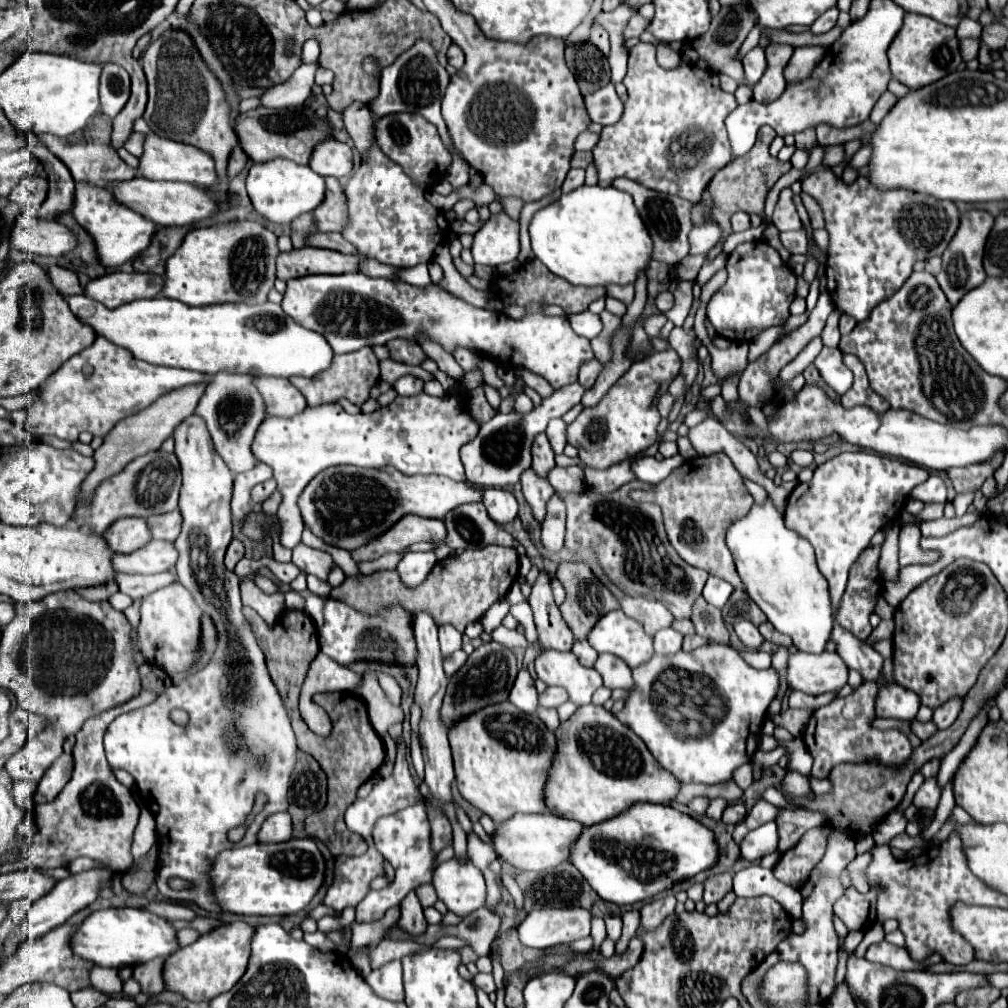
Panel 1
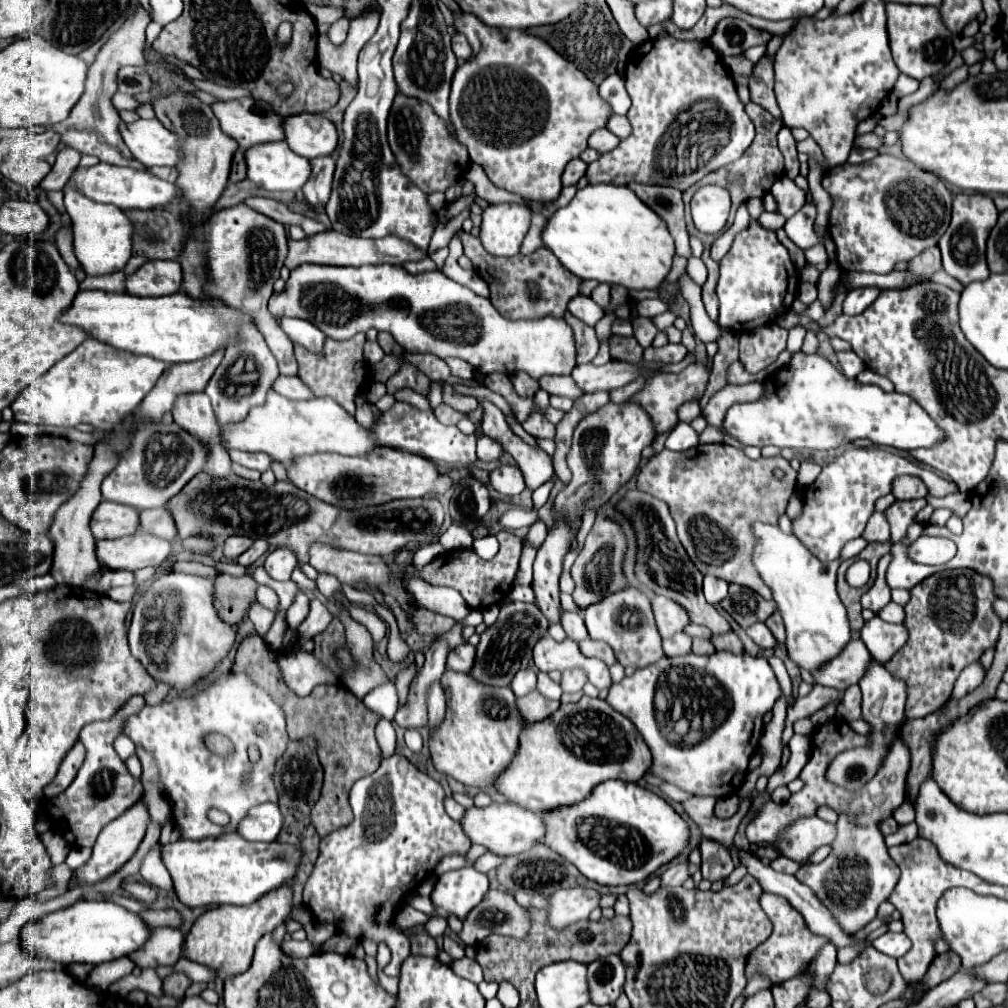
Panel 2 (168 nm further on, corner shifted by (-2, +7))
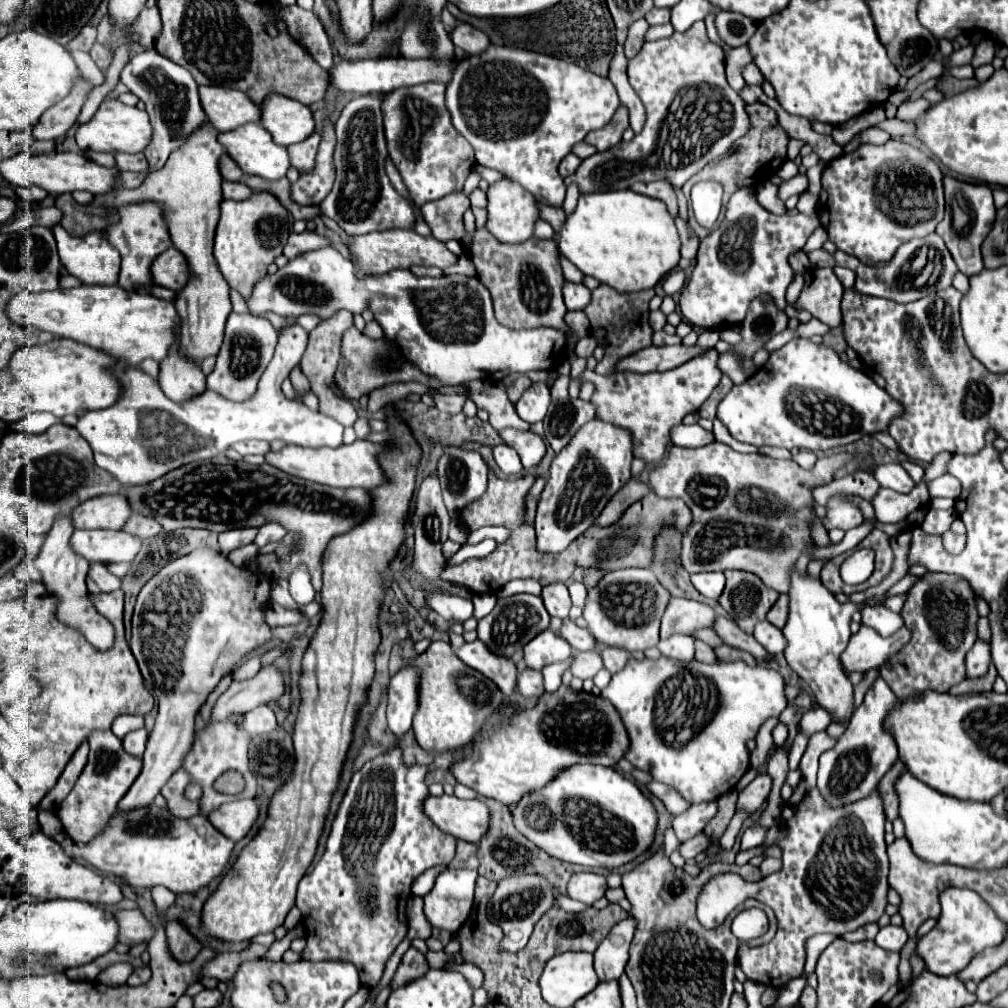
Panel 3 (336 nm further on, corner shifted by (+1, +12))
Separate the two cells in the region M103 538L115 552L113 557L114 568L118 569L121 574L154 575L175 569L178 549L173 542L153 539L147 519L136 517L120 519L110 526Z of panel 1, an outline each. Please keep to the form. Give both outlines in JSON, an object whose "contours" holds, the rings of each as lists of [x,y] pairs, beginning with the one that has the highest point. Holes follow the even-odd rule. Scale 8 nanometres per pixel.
{"contours":[[[[136,517],[118,520],[110,526],[103,538],[106,539],[113,552],[119,554],[135,552],[153,540],[147,519]]],[[[153,539],[135,552],[115,553],[113,564],[121,574],[154,575],[173,571],[177,560],[178,549],[173,542]]]]}

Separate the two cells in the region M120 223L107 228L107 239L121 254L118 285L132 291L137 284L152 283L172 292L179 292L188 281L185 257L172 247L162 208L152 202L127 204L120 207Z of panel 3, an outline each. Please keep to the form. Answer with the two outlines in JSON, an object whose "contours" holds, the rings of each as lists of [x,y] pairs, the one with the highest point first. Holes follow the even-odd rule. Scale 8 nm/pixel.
{"contours":[[[[152,202],[127,204],[120,207],[120,223],[107,228],[107,239],[121,254],[118,285],[132,291],[137,284],[150,283],[150,267],[156,256],[172,247],[162,208]]],[[[174,247],[155,257],[150,267],[150,283],[172,292],[179,292],[188,281],[188,268],[185,257]]]]}

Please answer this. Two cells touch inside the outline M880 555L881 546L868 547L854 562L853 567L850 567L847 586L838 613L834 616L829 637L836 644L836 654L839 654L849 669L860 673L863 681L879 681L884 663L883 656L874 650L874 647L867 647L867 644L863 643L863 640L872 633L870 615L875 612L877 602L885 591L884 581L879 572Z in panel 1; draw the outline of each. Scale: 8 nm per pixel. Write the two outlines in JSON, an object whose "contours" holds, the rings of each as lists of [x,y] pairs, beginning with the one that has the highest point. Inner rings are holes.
{"contours":[[[[871,546],[862,552],[858,560],[850,567],[849,578],[838,613],[834,618],[846,630],[853,632],[860,640],[866,640],[872,633],[873,627],[870,625],[870,615],[875,612],[877,602],[883,597],[884,581],[879,572],[879,560],[881,555],[881,546]]],[[[833,619],[830,640],[836,644],[836,654],[849,669],[854,669],[862,675],[863,681],[879,681],[884,658],[874,647],[867,647],[853,632],[846,630]]]]}

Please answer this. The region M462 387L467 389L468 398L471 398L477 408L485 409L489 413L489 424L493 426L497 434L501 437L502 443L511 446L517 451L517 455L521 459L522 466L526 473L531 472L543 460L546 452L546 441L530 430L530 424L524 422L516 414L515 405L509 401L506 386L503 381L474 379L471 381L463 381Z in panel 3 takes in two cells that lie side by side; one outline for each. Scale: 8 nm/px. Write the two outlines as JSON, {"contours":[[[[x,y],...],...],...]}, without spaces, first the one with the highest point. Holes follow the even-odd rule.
{"contours":[[[[487,378],[474,379],[463,381],[462,387],[467,389],[468,398],[475,402],[477,408],[488,411],[488,421],[493,429],[512,427],[519,430],[530,430],[530,424],[521,420],[516,414],[515,405],[509,401],[503,381],[487,380]]],[[[506,427],[496,430],[502,443],[517,451],[526,473],[531,472],[543,460],[546,452],[546,441],[531,430],[519,430]]]]}

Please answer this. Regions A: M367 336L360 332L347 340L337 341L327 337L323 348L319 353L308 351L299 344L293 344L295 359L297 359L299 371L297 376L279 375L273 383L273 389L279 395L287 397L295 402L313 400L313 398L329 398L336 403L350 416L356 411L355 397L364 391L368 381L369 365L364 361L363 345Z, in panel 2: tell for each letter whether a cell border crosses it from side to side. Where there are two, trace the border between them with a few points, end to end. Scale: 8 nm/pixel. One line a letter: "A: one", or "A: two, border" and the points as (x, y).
A: two, border (297, 375), (307, 386), (315, 397)

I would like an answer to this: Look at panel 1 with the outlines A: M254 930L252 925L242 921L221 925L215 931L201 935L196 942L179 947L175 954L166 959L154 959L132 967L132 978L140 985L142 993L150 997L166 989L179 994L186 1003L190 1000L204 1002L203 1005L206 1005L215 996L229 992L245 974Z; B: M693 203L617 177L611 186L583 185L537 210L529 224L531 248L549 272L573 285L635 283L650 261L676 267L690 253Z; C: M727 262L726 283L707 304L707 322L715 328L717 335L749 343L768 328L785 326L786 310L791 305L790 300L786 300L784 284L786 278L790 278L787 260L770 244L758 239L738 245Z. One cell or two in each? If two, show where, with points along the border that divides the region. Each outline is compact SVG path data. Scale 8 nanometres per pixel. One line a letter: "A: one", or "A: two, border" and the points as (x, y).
A: two, border (165, 959), (161, 969), (162, 982), (165, 988)
B: two, border (611, 185), (622, 189), (631, 197), (634, 207), (649, 234), (652, 244), (651, 260)
C: one

